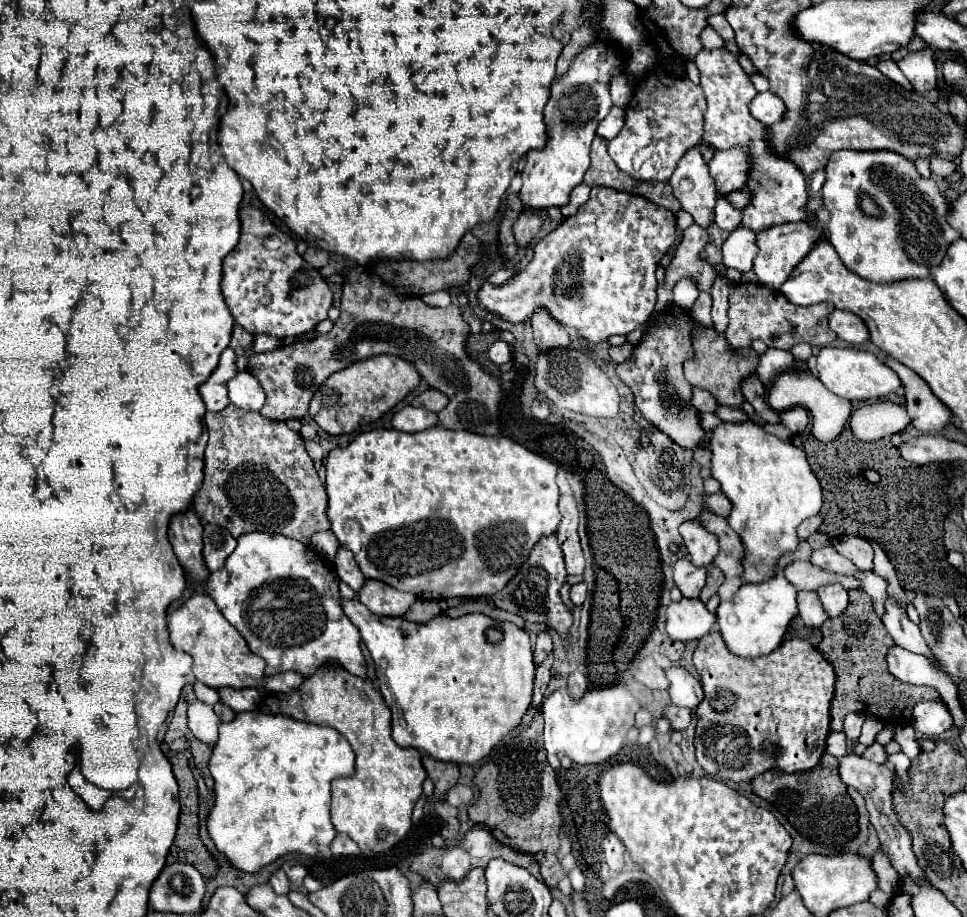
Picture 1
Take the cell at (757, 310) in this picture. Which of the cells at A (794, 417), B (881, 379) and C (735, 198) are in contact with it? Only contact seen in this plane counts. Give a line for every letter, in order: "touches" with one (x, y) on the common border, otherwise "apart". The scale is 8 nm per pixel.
A: apart
B: touches (825, 346)
C: apart

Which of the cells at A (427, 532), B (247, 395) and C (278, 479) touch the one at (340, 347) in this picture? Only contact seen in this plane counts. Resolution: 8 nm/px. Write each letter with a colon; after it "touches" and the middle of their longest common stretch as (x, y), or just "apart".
A: touches (467, 431)
B: touches (260, 386)
C: touches (270, 418)

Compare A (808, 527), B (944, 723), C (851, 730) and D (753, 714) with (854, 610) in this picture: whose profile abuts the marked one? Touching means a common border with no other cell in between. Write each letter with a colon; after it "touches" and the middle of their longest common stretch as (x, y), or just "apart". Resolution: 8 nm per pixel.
A: apart
B: touches (921, 702)
C: touches (847, 714)
D: touches (834, 684)

